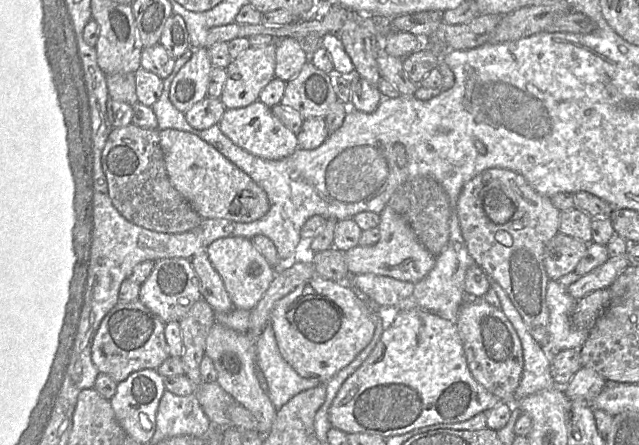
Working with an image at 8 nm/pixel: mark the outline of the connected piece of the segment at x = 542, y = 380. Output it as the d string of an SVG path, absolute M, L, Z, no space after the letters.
M488 277L492 288L501 303L501 311L516 330L522 345L524 366L520 383L514 394L514 401L540 390L557 386L551 375L552 356L530 334L523 318L501 286Z

